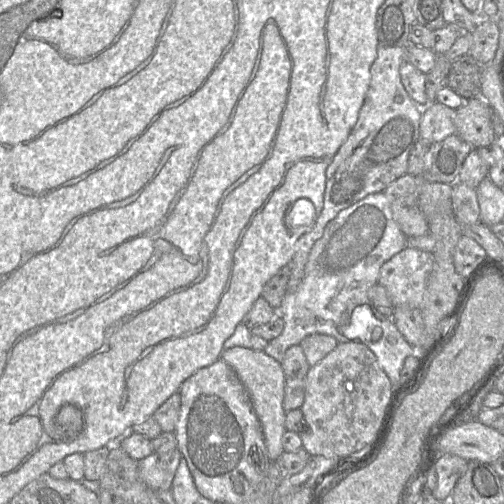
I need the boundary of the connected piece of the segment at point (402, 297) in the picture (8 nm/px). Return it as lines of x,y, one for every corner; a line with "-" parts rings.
407,246
382,265
378,284
386,289
394,308
397,306
408,306
419,309
433,265
433,252
426,252

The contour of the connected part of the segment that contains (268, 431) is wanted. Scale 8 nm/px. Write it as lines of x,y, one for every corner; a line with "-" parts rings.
233,347
223,350
220,359
225,361
235,371
247,390
253,409
261,424
269,458
272,462
276,462
284,452
282,437
286,431
286,411
283,407
286,377
281,363
267,355
264,351
244,347

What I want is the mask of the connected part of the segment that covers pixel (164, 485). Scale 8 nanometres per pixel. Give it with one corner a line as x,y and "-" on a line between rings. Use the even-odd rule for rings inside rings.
177,448
163,454
153,452
138,461
139,477
152,490
170,490
182,457

